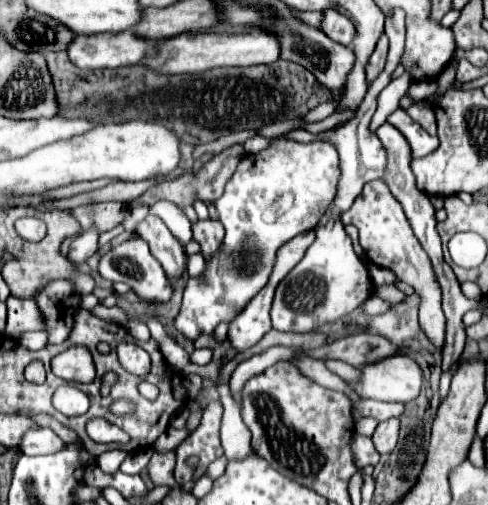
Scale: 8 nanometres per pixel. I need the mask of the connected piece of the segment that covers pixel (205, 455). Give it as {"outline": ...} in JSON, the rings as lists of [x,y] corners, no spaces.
{"outline":[[[219,402],[209,404],[203,410],[203,418],[199,428],[187,436],[187,440],[183,440],[177,446],[177,468],[175,468],[175,480],[179,486],[183,486],[185,482],[191,480],[191,466],[187,464],[187,460],[191,456],[199,458],[199,464],[211,464],[217,456],[223,454],[221,448],[221,440],[219,440],[219,424],[221,424],[221,414],[223,414],[223,406]]]}

